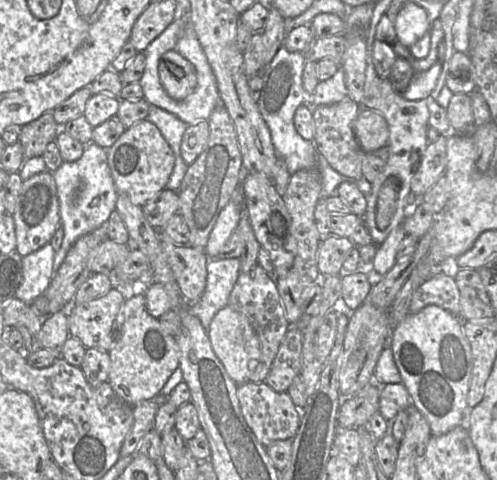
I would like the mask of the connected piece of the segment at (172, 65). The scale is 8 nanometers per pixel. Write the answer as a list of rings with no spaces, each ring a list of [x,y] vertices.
[[[170,50],[161,56],[158,74],[163,89],[176,101],[184,100],[192,94],[197,85],[193,64],[175,50]]]

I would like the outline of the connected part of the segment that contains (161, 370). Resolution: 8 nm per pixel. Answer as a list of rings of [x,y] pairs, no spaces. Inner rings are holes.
[[[143,294],[135,295],[122,304],[115,322],[114,343],[108,353],[108,382],[114,392],[131,406],[159,394],[179,366],[180,350],[176,338],[159,319],[148,313]]]

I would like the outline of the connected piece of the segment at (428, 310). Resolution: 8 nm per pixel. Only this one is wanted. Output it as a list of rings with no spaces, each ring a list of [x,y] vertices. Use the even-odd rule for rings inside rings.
[[[427,305],[416,314],[408,314],[395,326],[391,337],[391,349],[402,382],[415,406],[427,420],[431,434],[441,436],[461,424],[467,405],[472,370],[471,347],[462,328],[462,319],[449,311]]]

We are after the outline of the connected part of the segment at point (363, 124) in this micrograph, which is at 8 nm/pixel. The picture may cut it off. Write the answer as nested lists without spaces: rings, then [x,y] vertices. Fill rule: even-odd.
[[[362,106],[354,123],[355,137],[365,152],[378,150],[388,144],[389,128],[377,110]]]

